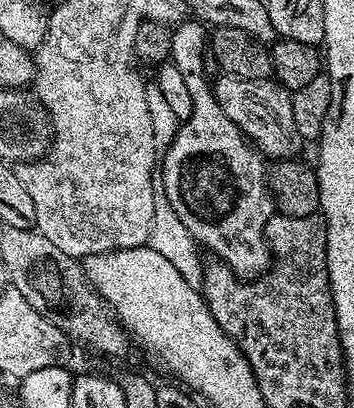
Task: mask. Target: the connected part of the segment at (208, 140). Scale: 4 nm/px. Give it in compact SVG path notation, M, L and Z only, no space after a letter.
M188 17L188 20L186 19L187 18L183 21L177 22L174 30L172 31L172 54L170 56L170 62L181 71L182 77L186 81L186 89L192 98L192 112L188 119L183 120L183 122L177 126L174 141L163 152L162 175L164 171L164 187L162 183L162 194L168 198L170 205L174 209L174 213L178 213L178 217L181 218L182 223L186 225L186 229L190 229L190 233L195 237L197 244L199 244L205 252L213 251L213 253L216 254L213 256L215 256L219 262L226 264L226 266L228 266L235 275L240 276L240 278L245 281L252 281L257 277L263 276L265 272L269 270L272 261L270 240L264 233L264 227L272 219L274 214L274 196L268 189L268 171L270 167L266 162L265 156L261 155L260 152L256 150L256 144L249 141L249 139L242 134L238 129L238 125L234 121L230 121L230 117L226 117L226 113L222 113L222 109L218 105L215 94L213 94L211 90L200 91L200 81L202 82L201 71L203 69L202 53L206 44L206 27L205 24L201 23L200 20L195 17Z

